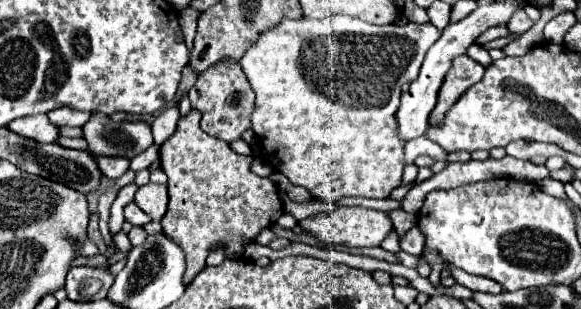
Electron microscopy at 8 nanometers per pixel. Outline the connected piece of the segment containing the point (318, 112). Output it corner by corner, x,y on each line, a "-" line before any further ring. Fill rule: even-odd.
341,16
341,18
323,18
323,20
311,20
311,18
303,18
303,20
289,20
285,18
277,28
265,32
259,36
259,40
245,52
243,60
239,62
243,72
247,74
247,80
255,92
255,110
251,112
251,128
257,134
259,142
261,142
261,154
263,158
281,174
285,174
289,178
291,184
307,188
311,192
313,198
329,202
329,204
337,204
339,198
345,196
365,196
365,198
389,198
391,192
401,186
401,176
403,176
403,168
405,168
405,158
403,158
403,148
405,142
399,138
397,134
397,110
399,110
399,96
401,96
401,86
405,82
413,82
415,76
419,74
419,68
423,64
423,58
427,54
427,50
435,44
435,40
439,40
441,32
433,26
433,24
413,24
409,22
407,26
377,26
377,24
369,24
363,22
359,18
349,18
349,16
-
333,150
343,150
343,154
335,154

